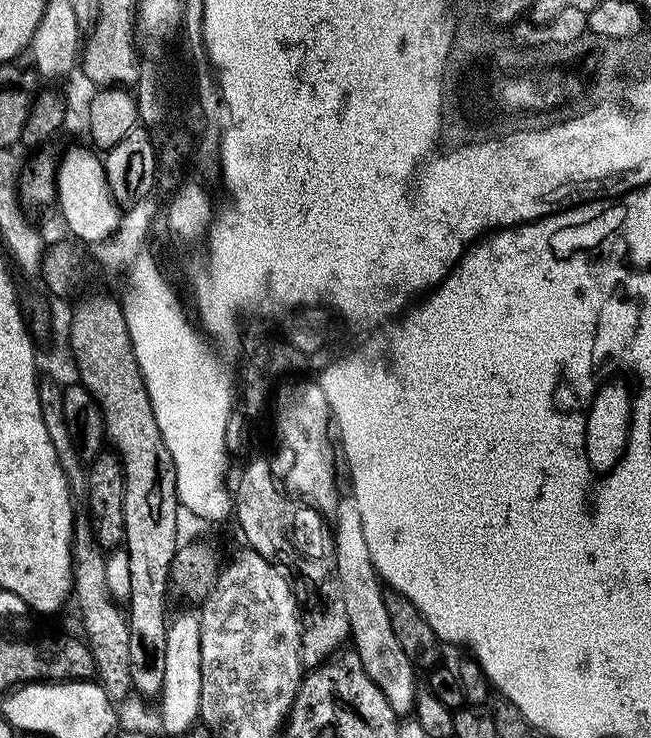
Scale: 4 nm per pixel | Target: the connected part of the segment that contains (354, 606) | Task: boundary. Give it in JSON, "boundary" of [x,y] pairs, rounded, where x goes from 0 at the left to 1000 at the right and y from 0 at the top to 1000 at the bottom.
{"boundary":[[[553,707],[516,711],[512,709],[507,720],[513,744],[513,770],[516,764],[513,786],[525,791],[527,814],[531,816],[531,833],[536,837],[539,877],[550,886],[562,913],[593,943],[604,962],[611,967],[631,966],[642,936],[642,911],[624,881],[611,875],[611,864],[605,864],[599,835],[593,832],[591,804],[584,802],[587,787],[568,762],[568,745],[562,745],[559,711]]]}

